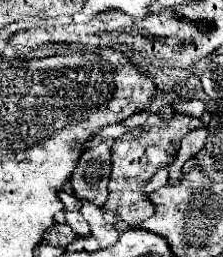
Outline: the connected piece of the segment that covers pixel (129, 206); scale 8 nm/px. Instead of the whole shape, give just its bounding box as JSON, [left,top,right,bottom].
[103,114,201,226]

